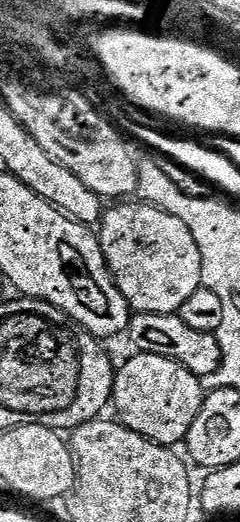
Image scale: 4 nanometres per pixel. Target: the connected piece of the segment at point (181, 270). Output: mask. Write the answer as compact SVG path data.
M116 203L105 212L99 226L98 236L108 270L116 281L116 286L128 300L129 310L136 313L175 313L179 314L182 303L194 295L202 286L202 255L198 251L198 243L194 243L194 235L190 235L190 227L182 223L182 219L174 219L166 211L156 209L147 203Z

